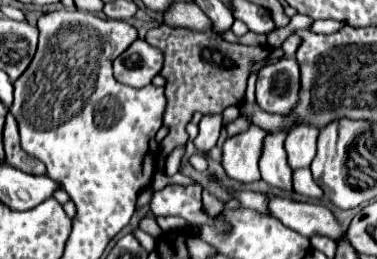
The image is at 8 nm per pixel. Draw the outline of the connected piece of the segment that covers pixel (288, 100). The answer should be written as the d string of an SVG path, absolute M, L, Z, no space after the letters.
M282 57L276 63L264 65L258 71L258 79L256 79L256 101L260 105L262 111L266 113L278 113L278 115L288 115L290 109L296 105L298 101L298 89L300 89L300 71L298 71L298 63L294 57Z

